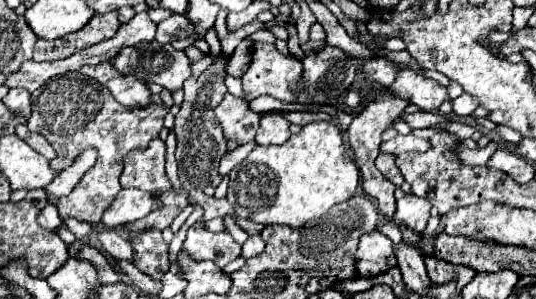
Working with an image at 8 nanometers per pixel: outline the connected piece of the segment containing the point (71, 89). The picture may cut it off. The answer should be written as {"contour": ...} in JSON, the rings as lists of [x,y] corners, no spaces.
{"contour":[[[66,73],[32,93],[32,117],[28,129],[42,133],[58,155],[78,157],[84,149],[96,147],[97,161],[82,177],[68,197],[58,199],[60,217],[76,217],[92,225],[100,223],[100,217],[108,205],[112,205],[120,187],[120,173],[124,167],[124,155],[134,149],[144,149],[152,139],[158,137],[162,121],[169,112],[164,105],[150,105],[146,109],[128,109],[120,105],[112,93],[90,77],[80,73]]]}

